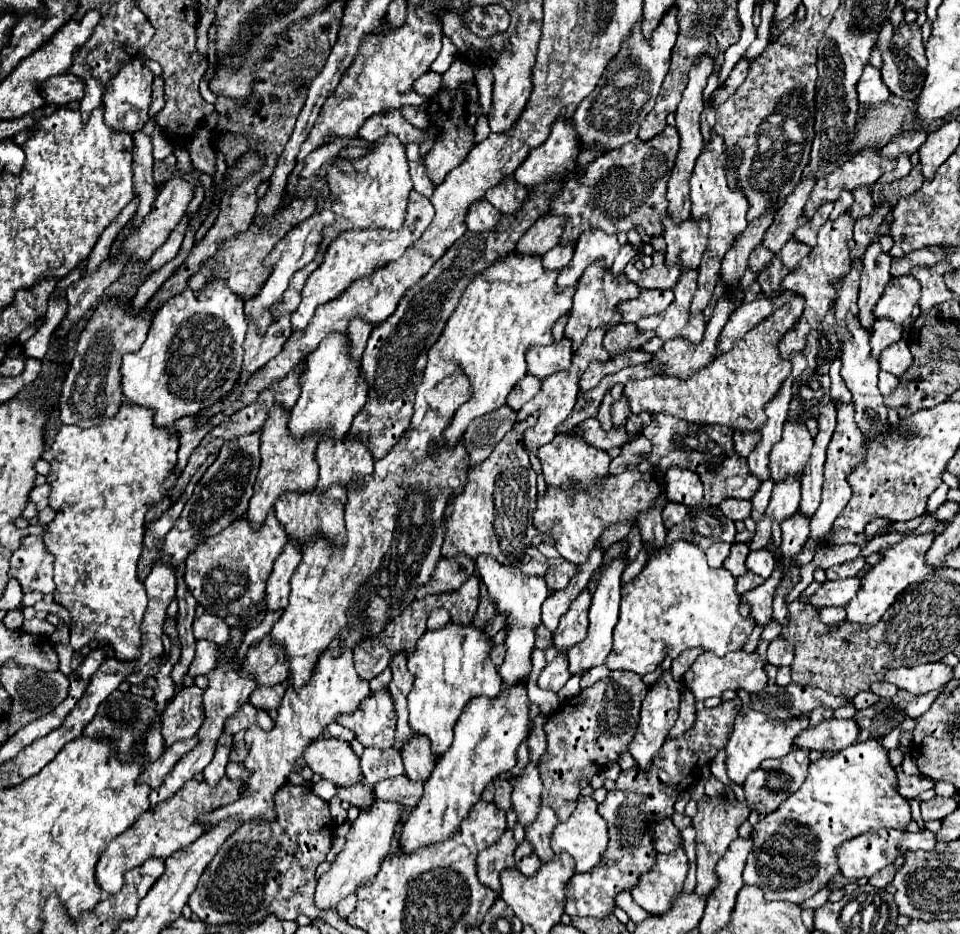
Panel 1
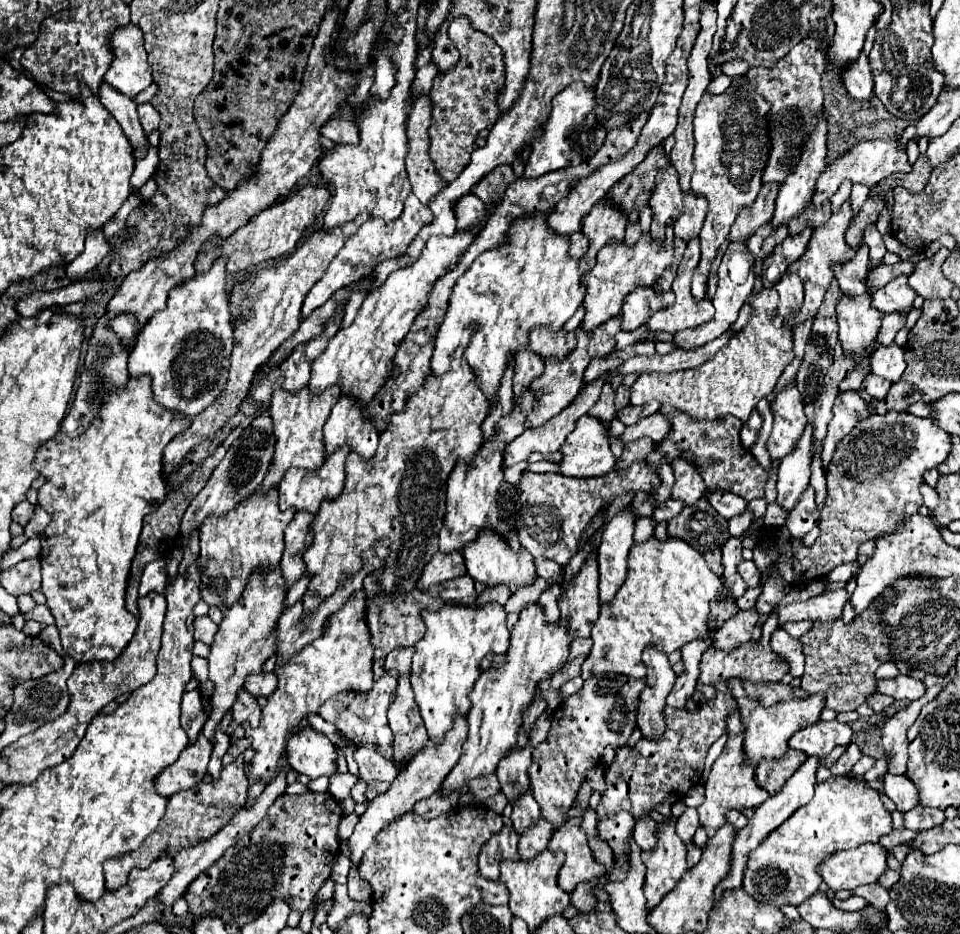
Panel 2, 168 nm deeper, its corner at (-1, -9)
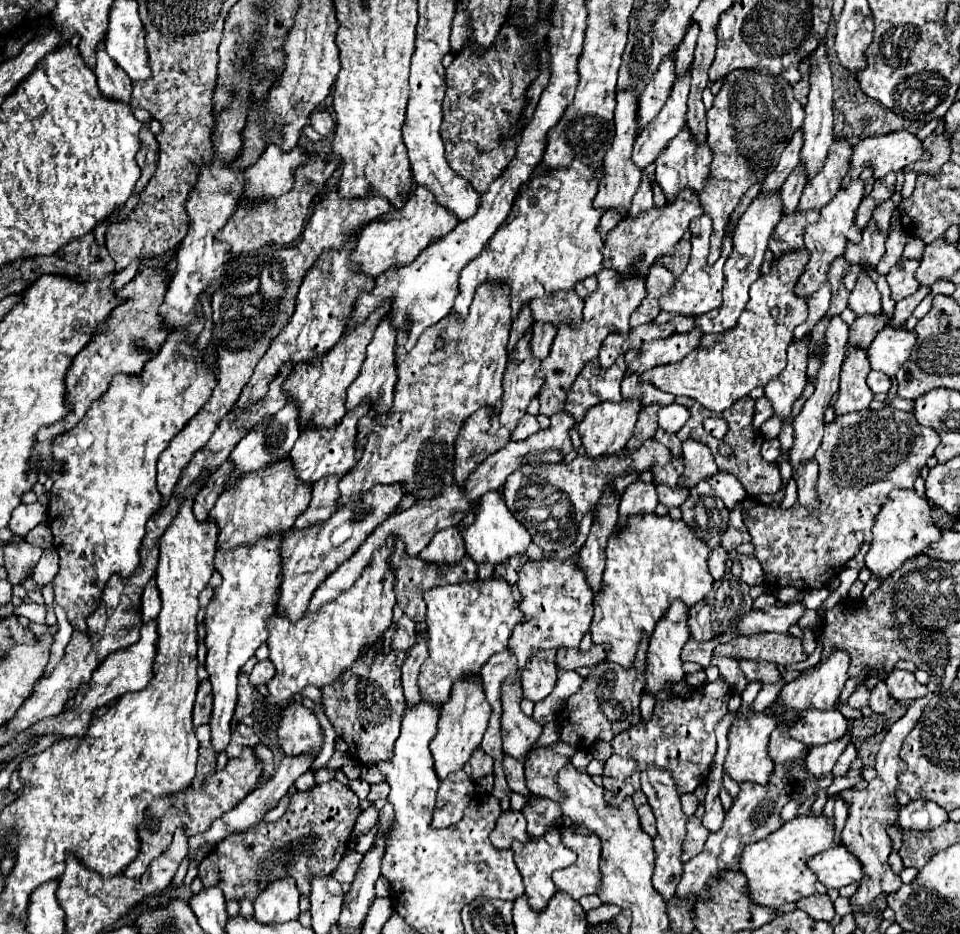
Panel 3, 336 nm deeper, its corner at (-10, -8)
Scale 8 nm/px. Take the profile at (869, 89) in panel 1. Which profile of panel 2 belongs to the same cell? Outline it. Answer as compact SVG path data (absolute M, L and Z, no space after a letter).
M861 53L853 65L845 65L845 69L841 69L841 79L853 99L869 101L873 97L873 75L865 53Z

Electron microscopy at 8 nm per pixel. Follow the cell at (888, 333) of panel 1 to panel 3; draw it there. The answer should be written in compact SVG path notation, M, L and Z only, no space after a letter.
M920 286L918 292L914 292L912 296L906 296L904 300L900 300L900 302L896 304L896 312L894 312L890 324L894 324L896 328L900 328L900 326L902 326L902 324L912 316L914 308L922 302L922 298L924 298L926 294L930 294L930 290L928 290L926 286Z

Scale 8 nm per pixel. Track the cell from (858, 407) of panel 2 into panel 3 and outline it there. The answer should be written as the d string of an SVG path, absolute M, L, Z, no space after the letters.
M862 350L850 352L846 362L842 364L838 400L832 406L836 416L870 408L872 392L866 384L868 372L870 372L870 362L868 362L866 352L862 352Z

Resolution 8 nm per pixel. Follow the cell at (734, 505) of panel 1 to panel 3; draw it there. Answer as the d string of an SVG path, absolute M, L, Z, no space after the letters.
M718 472L718 474L710 476L708 484L710 484L712 490L724 500L724 504L726 504L728 510L736 508L738 504L742 504L742 502L748 498L748 494L746 494L746 490L742 488L742 484L740 484L734 476L730 476L730 474Z

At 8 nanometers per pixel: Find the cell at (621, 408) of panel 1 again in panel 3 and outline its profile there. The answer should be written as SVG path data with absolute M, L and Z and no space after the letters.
M694 328L686 334L674 334L666 340L654 340L650 344L642 344L640 356L632 364L628 364L626 374L640 376L646 370L656 368L658 364L670 364L670 362L682 360L690 350L696 348L696 342L700 340L700 336L702 336L702 332L698 332Z

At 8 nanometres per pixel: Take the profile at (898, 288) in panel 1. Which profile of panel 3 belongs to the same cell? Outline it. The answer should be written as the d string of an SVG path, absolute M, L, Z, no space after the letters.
M906 260L906 262L898 262L886 276L890 290L892 290L892 300L898 302L910 294L914 294L918 290L918 282L916 282L916 270L918 270L918 260Z

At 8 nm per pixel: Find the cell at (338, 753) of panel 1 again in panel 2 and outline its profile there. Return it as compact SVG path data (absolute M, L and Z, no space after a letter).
M303 725L297 729L297 733L293 733L293 737L289 737L285 755L289 765L309 779L317 779L321 775L331 777L337 773L337 751L333 743L321 731L309 725Z

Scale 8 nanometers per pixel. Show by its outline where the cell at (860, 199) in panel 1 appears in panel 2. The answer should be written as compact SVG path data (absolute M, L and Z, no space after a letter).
M857 183L853 185L853 191L851 191L851 207L853 207L853 213L857 213L863 207L867 195L869 195L869 187L857 185Z

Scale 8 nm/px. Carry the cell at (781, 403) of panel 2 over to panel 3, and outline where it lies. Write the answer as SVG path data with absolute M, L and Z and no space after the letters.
M808 338L802 342L794 342L788 352L788 366L784 368L778 380L766 384L766 398L774 406L774 414L782 418L782 422L792 420L792 406L802 396L806 386L806 360L808 360Z

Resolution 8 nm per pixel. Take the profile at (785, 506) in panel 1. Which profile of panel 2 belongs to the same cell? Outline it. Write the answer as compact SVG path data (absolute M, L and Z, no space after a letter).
M807 421L801 441L797 441L797 449L793 449L793 453L785 455L779 463L777 503L783 505L783 509L787 509L787 511L795 507L801 493L809 485L811 453L813 453L813 421Z

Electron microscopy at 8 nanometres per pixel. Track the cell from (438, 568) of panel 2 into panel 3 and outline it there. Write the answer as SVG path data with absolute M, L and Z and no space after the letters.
M450 526L446 530L440 530L430 544L418 554L418 558L422 558L424 562L430 564L456 564L466 556L466 548L464 548L464 540L462 534L458 532L456 526Z

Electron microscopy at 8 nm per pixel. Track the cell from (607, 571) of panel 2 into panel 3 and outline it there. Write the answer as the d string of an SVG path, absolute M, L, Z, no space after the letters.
M634 482L626 488L620 500L620 518L618 518L618 528L622 530L628 522L628 516L636 514L654 514L654 508L658 504L656 498L656 488L654 484L644 484L644 482Z

